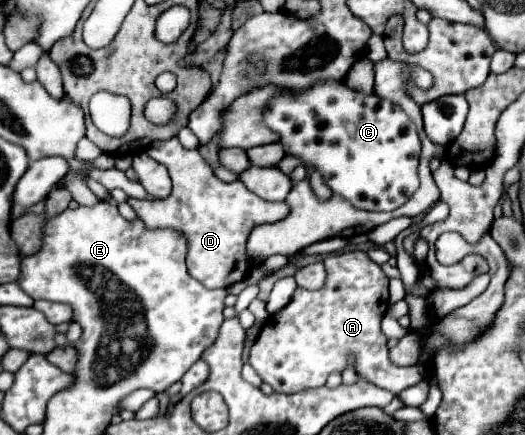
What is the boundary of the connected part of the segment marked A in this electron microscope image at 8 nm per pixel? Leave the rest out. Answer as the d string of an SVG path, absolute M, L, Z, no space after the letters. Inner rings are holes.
M355 250L327 256L325 270L327 280L323 288L311 291L298 287L291 302L263 324L249 354L249 364L263 382L285 394L319 388L329 374L347 368L349 356L355 358L357 376L393 394L401 394L423 380L421 366L403 368L389 360L387 336L381 332L381 318L389 306L389 278L381 266L371 262L367 252Z

